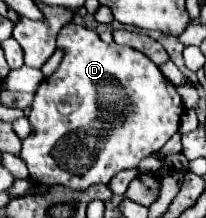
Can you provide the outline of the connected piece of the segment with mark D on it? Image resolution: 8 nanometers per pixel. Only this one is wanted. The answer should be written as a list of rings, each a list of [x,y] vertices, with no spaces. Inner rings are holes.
[[[74,22],[60,30],[58,46],[64,48],[66,54],[56,72],[48,76],[36,90],[28,114],[32,136],[22,140],[20,158],[26,162],[34,182],[46,186],[62,184],[72,190],[84,190],[92,184],[108,184],[112,176],[122,170],[136,168],[142,158],[152,156],[172,138],[174,132],[178,132],[180,116],[184,112],[182,98],[176,92],[176,86],[162,76],[160,68],[152,64],[148,56],[128,46],[104,44],[94,30],[76,26]],[[88,112],[98,112],[90,124]]]

